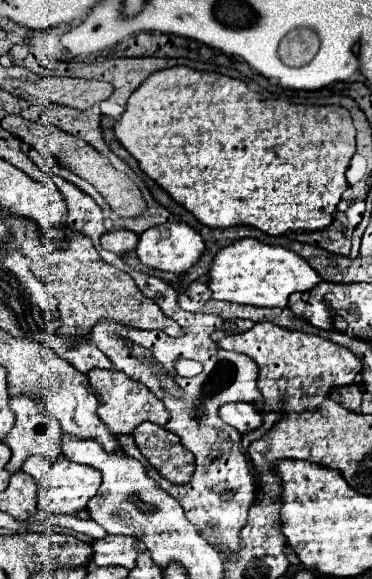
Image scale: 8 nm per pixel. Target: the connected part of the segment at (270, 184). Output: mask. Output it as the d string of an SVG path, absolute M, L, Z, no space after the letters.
M176 65L170 69L162 69L158 73L152 73L128 99L124 115L114 125L116 139L120 145L138 161L140 169L154 179L164 191L170 193L170 197L184 205L202 225L224 229L232 225L250 225L256 227L268 235L284 235L288 231L318 231L332 223L336 205L342 199L342 193L348 189L346 181L346 169L350 165L352 155L356 153L356 131L350 119L348 109L340 105L294 105L287 100L266 98L262 94L252 91L244 81L232 79L228 75L220 73L206 73L184 65Z

